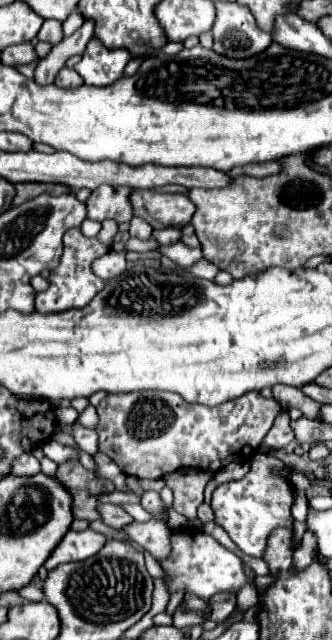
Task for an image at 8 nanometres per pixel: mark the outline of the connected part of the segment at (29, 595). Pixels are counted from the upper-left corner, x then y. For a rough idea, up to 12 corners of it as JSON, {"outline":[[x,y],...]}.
{"outline":[[34,583],[18,589],[22,599],[40,601],[44,599],[42,589]]}

